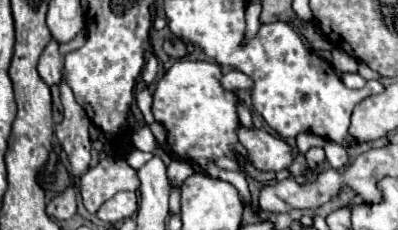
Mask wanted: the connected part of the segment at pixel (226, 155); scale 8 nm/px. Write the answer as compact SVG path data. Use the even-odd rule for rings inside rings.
M180 58L172 68L160 78L154 92L152 114L154 122L162 124L166 130L166 142L174 158L192 162L202 172L208 164L216 164L224 170L242 172L240 158L250 164L248 150L238 140L238 104L240 96L234 90L226 90L220 84L222 70L216 62L188 60Z

